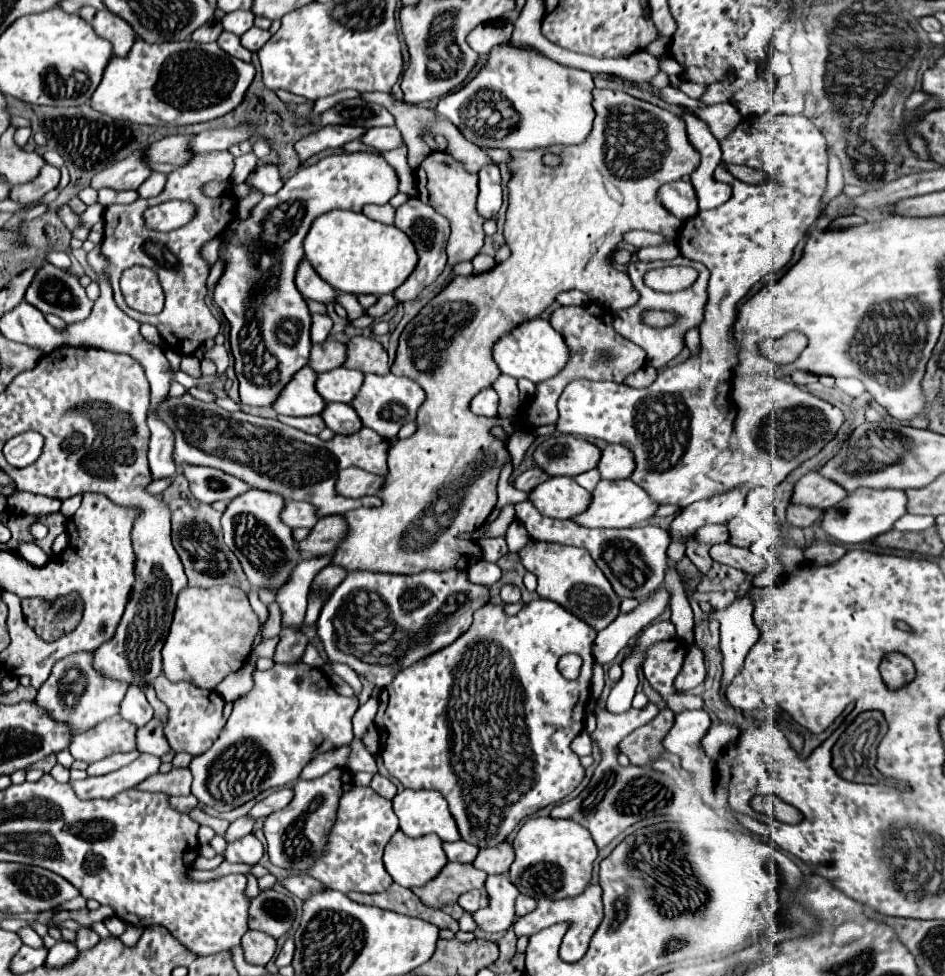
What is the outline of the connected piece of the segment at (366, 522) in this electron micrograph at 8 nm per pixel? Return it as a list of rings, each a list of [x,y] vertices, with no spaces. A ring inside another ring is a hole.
[[[595,88],[595,90],[593,90],[593,108],[595,108],[595,120],[593,120],[593,128],[591,128],[591,132],[589,132],[589,136],[587,136],[587,140],[585,140],[585,142],[581,142],[581,144],[575,144],[575,146],[553,146],[553,148],[547,148],[547,150],[509,150],[509,154],[511,154],[511,160],[509,160],[509,164],[507,164],[507,166],[509,166],[509,172],[511,172],[511,180],[509,180],[509,182],[507,182],[507,188],[509,188],[509,210],[507,210],[507,220],[505,220],[505,242],[507,242],[507,246],[509,246],[509,248],[511,248],[511,256],[509,256],[509,258],[507,258],[507,260],[503,260],[503,262],[499,262],[499,264],[497,264],[497,266],[493,266],[493,270],[489,270],[489,272],[483,272],[483,274],[471,274],[471,276],[455,276],[455,278],[453,278],[453,280],[451,280],[451,282],[449,282],[449,284],[447,284],[447,286],[445,286],[445,288],[443,288],[443,290],[441,290],[441,292],[439,292],[439,294],[437,294],[437,296],[435,296],[435,298],[433,298],[433,300],[429,300],[429,302],[427,302],[427,304],[425,304],[425,306],[423,306],[423,308],[421,308],[421,310],[419,310],[419,314],[417,314],[417,316],[415,316],[415,318],[413,318],[413,320],[411,320],[411,322],[409,322],[409,324],[407,324],[407,326],[405,326],[405,328],[403,328],[403,332],[401,332],[401,338],[399,338],[399,346],[397,346],[397,358],[395,358],[395,362],[393,362],[393,366],[391,366],[391,372],[395,372],[395,376],[407,376],[407,378],[411,378],[411,380],[415,380],[415,382],[417,382],[417,384],[419,384],[419,386],[421,386],[421,388],[423,388],[423,390],[425,390],[425,394],[427,394],[427,400],[425,400],[425,402],[423,402],[423,406],[421,406],[421,408],[419,408],[419,412],[417,412],[417,420],[415,420],[415,422],[417,422],[417,430],[415,430],[415,434],[413,434],[413,436],[409,436],[409,438],[405,438],[405,440],[397,440],[397,442],[393,442],[393,444],[391,444],[391,446],[389,446],[389,452],[387,452],[387,466],[389,466],[389,474],[387,474],[387,475],[386,475],[386,476],[385,476],[385,477],[381,477],[381,478],[383,478],[383,486],[381,486],[381,488],[379,488],[379,492],[377,492],[377,494],[371,494],[371,495],[377,495],[377,496],[378,496],[378,497],[380,497],[380,498],[381,498],[381,500],[383,500],[383,504],[381,504],[381,506],[379,506],[379,508],[357,508],[357,510],[351,510],[351,512],[345,512],[345,514],[343,514],[343,518],[345,518],[345,522],[347,522],[347,534],[345,534],[345,536],[343,536],[343,540],[341,540],[341,542],[339,542],[339,546],[337,546],[337,548],[335,548],[335,552],[333,552],[333,558],[331,558],[331,564],[337,564],[337,566],[341,566],[341,568],[345,568],[345,570],[347,570],[347,572],[355,572],[355,570],[369,570],[369,572],[389,572],[389,574],[415,574],[415,572],[423,572],[423,570],[433,570],[433,572],[445,572],[445,570],[469,570],[469,568],[471,568],[471,566],[473,566],[473,564],[475,564],[475,562],[479,562],[479,560],[483,560],[483,552],[481,552],[481,548],[479,548],[479,544],[477,544],[477,542],[475,542],[475,540],[469,540],[469,538],[461,538],[461,536],[463,536],[463,534],[471,534],[471,532],[473,532],[473,530],[477,530],[477,528],[479,528],[479,526],[481,526],[481,524],[483,524],[483,522],[485,522],[485,520],[487,520],[487,516],[489,516],[489,514],[491,514],[491,510],[493,510],[493,508],[495,508],[495,504],[497,504],[497,480],[499,480],[499,472],[501,472],[501,468],[503,468],[503,466],[505,466],[505,464],[507,464],[507,462],[509,462],[509,452],[507,452],[507,448],[505,448],[505,440],[501,440],[501,438],[495,438],[495,436],[493,436],[493,434],[491,434],[491,428],[493,428],[493,426],[501,426],[501,428],[503,428],[503,430],[505,430],[505,434],[507,434],[507,436],[511,436],[511,434],[513,434],[513,432],[515,432],[515,430],[517,430],[517,424],[515,424],[515,416],[511,416],[511,418],[499,418],[499,416],[495,416],[495,418],[483,418],[483,416],[477,416],[477,414],[473,414],[473,412],[471,412],[471,410],[469,410],[469,402],[471,402],[471,400],[473,400],[473,396],[475,396],[475,394],[479,394],[479,392],[481,392],[481,390],[483,390],[483,388],[489,388],[489,386],[491,386],[491,384],[493,384],[493,382],[495,382],[495,380],[497,380],[497,378],[499,378],[499,374],[501,374],[501,372],[499,372],[499,368],[497,368],[497,364],[495,364],[495,360],[493,360],[493,346],[495,346],[495,342],[499,342],[499,338],[503,338],[503,336],[505,336],[505,334],[507,334],[507,332],[511,332],[511,330],[513,330],[513,328],[515,328],[515,326],[519,326],[519,324],[523,324],[523,322],[527,322],[527,320],[533,320],[533,318],[537,318],[537,316],[541,316],[541,314],[543,314],[543,312],[545,312],[545,310],[547,310],[547,308],[549,308],[549,306],[551,306],[551,304],[553,304],[553,302],[555,302],[555,298],[557,298],[557,294],[561,294],[561,292],[567,292],[567,290],[581,290],[581,292],[585,292],[585,294],[587,294],[587,296],[591,296],[591,300],[593,300],[593,302],[597,302],[597,304],[601,304],[601,306],[605,306],[605,308],[609,308],[609,310],[623,310],[623,308],[627,308],[627,306],[633,306],[633,304],[635,304],[635,302],[637,302],[637,300],[639,300],[639,292],[637,292],[637,290],[635,290],[635,288],[633,288],[633,286],[631,286],[631,280],[629,280],[629,278],[627,278],[627,274],[625,274],[625,272],[619,272],[619,270],[615,270],[615,268],[613,268],[613,266],[611,266],[611,262],[609,262],[609,254],[611,254],[611,252],[613,252],[613,250],[615,250],[615,248],[617,248],[617,244],[619,244],[619,242],[621,242],[621,240],[623,240],[623,234],[625,234],[625,232],[629,232],[629,230],[649,230],[649,232],[659,232],[659,234],[663,234],[663,236],[669,236],[669,238],[673,238],[673,240],[675,240],[675,234],[679,234],[679,226],[681,226],[681,224],[683,224],[683,222],[681,222],[681,220],[679,220],[679,218],[675,218],[675,216],[673,216],[673,214],[667,214],[667,210],[665,210],[665,208],[663,208],[663,206],[661,206],[661,204],[659,204],[659,200],[657,200],[657,190],[659,190],[659,186],[663,186],[663,184],[667,184],[667,182],[675,182],[675,180],[679,180],[679,178],[683,178],[683,176],[687,176],[687,174],[691,174],[691,172],[693,172],[693,170],[697,170],[697,166],[699,166],[699,152],[697,152],[697,150],[695,150],[695,148],[693,148],[693,144],[691,144],[691,142],[689,142],[689,136],[687,136],[687,130],[685,130],[685,122],[683,122],[683,118],[679,118],[679,116],[675,116],[675,114],[671,114],[671,112],[667,112],[667,110],[663,110],[663,108],[659,108],[659,106],[653,106],[653,104],[649,104],[649,102],[643,102],[643,100],[637,100],[637,98],[633,98],[633,96],[629,96],[629,94],[625,94],[625,92],[621,92],[621,90],[599,90],[599,88]],[[545,152],[555,152],[555,154],[559,154],[559,156],[561,156],[561,164],[559,164],[559,166],[557,166],[557,168],[549,168],[549,166],[545,166],[545,164],[543,164],[543,160],[541,160],[541,158],[543,158],[543,154],[545,154]]]

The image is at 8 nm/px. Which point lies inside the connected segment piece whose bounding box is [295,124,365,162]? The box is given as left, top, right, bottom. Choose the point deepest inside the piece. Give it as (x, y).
(333, 135)

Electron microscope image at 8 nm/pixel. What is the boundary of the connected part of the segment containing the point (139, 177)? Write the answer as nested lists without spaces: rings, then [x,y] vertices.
[[[143,152],[131,154],[131,158],[125,158],[123,162],[115,162],[115,166],[105,168],[103,172],[95,174],[91,178],[91,188],[113,188],[113,190],[135,190],[147,176],[151,176],[151,170],[147,162],[143,162]]]

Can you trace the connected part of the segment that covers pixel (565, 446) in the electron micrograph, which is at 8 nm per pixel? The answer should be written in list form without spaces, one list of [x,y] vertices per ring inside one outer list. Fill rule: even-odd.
[[[551,436],[535,450],[535,464],[549,476],[579,476],[597,468],[601,448],[575,436]]]

